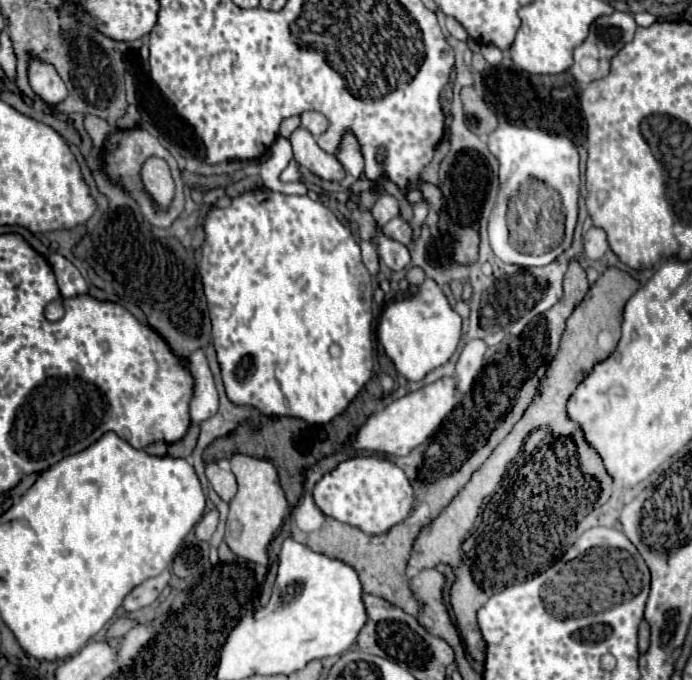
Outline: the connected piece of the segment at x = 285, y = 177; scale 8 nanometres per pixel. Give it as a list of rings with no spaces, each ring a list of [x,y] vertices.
[[[292,160],[288,166],[286,166],[286,170],[280,174],[280,180],[282,182],[298,182],[302,178],[302,174],[300,174],[300,170],[298,170],[298,164]]]

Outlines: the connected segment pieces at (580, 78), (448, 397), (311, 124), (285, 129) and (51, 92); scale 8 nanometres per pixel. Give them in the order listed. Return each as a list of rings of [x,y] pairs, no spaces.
[[[612,12],[610,16],[604,16],[604,18],[598,18],[592,28],[590,28],[590,34],[588,38],[574,50],[574,64],[570,68],[572,76],[576,78],[578,84],[590,84],[594,80],[600,80],[608,74],[608,68],[610,68],[610,60],[622,50],[624,44],[628,44],[632,40],[636,32],[636,22],[632,18],[632,14],[626,14],[626,12]]]
[[[454,376],[440,378],[434,384],[428,384],[416,392],[408,392],[406,396],[402,396],[402,398],[394,400],[390,406],[386,406],[380,414],[372,414],[366,420],[366,424],[358,430],[358,436],[354,440],[356,448],[372,450],[378,454],[388,454],[388,456],[410,454],[452,412],[452,408],[456,404],[456,394],[458,394],[458,388],[456,388]]]
[[[304,112],[300,118],[302,118],[302,126],[310,130],[314,136],[320,136],[328,128],[328,118],[320,112]]]
[[[292,116],[292,118],[286,118],[282,124],[280,124],[280,136],[282,138],[290,138],[290,134],[300,126],[300,118],[298,116]]]
[[[32,60],[30,62],[30,70],[28,70],[28,78],[30,78],[30,86],[32,90],[48,104],[58,104],[62,102],[66,96],[60,96],[60,76],[58,72],[40,62],[40,60]]]

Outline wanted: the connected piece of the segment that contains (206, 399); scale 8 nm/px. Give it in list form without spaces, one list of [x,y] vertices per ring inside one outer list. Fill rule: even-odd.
[[[196,350],[194,354],[190,354],[186,364],[188,364],[188,370],[194,378],[194,394],[192,394],[192,402],[190,402],[190,420],[192,420],[192,424],[200,424],[202,420],[216,414],[218,392],[216,392],[212,372],[208,368],[208,362],[206,362],[206,356],[202,350]]]

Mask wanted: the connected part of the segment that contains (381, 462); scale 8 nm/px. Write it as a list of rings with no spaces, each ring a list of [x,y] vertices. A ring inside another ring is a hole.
[[[372,454],[348,458],[340,462],[334,470],[324,474],[324,478],[314,488],[314,500],[326,516],[356,526],[366,534],[382,534],[384,530],[402,522],[410,514],[414,494],[406,474],[394,462],[388,462],[386,458]],[[408,496],[410,506],[404,506]]]

